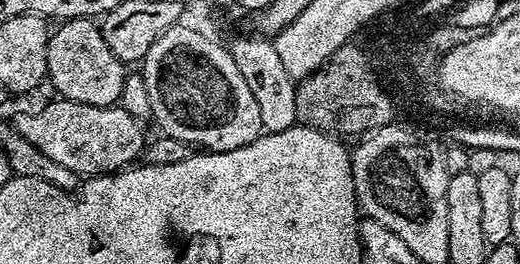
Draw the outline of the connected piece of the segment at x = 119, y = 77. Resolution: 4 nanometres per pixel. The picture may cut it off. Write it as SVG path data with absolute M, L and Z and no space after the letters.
M86 17L84 19L67 19L60 24L61 27L52 32L49 37L49 48L47 49L47 69L49 70L47 79L51 84L53 82L53 87L57 90L56 94L58 96L70 99L76 103L86 103L87 105L95 105L96 107L111 107L114 106L120 100L121 90L125 84L125 77L127 74L126 64L119 61L119 57L115 57L115 53L111 53L111 49L107 49L107 41L103 41L103 33L101 32L100 26L92 18Z

